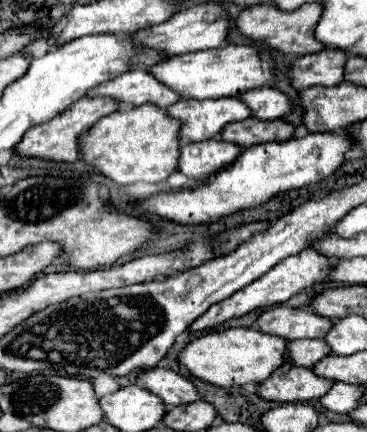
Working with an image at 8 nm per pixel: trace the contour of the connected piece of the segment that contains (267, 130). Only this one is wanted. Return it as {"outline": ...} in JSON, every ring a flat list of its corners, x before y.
{"outline":[[247,118,241,122,227,124,223,128,221,138,233,144,239,144,243,148,263,144,263,142,283,142,291,140,295,136,295,126,289,124,287,120,257,120,257,118]]}

